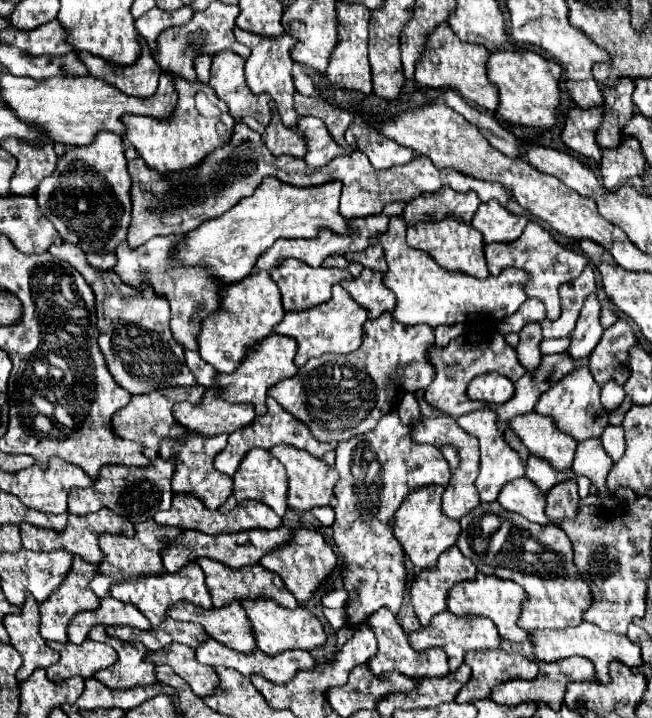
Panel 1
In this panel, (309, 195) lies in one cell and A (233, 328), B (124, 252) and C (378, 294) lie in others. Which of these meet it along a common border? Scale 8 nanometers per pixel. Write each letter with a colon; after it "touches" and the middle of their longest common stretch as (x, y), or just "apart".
A: touches (239, 280)
B: touches (193, 266)
C: apart

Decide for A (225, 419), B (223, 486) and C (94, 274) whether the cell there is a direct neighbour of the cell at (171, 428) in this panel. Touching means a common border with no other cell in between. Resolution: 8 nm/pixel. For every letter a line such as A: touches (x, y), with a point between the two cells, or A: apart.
A: touches (181, 402)
B: touches (178, 439)
C: touches (163, 388)

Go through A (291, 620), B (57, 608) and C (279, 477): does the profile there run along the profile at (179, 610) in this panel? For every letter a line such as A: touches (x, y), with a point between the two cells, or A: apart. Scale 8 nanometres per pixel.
A: touches (249, 623)
B: apart
C: apart

